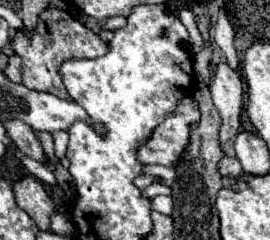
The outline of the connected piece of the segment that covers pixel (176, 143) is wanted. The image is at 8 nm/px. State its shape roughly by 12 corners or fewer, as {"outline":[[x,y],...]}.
{"outline":[[197,101],[177,111],[139,149],[139,161],[175,167],[187,151]]}

